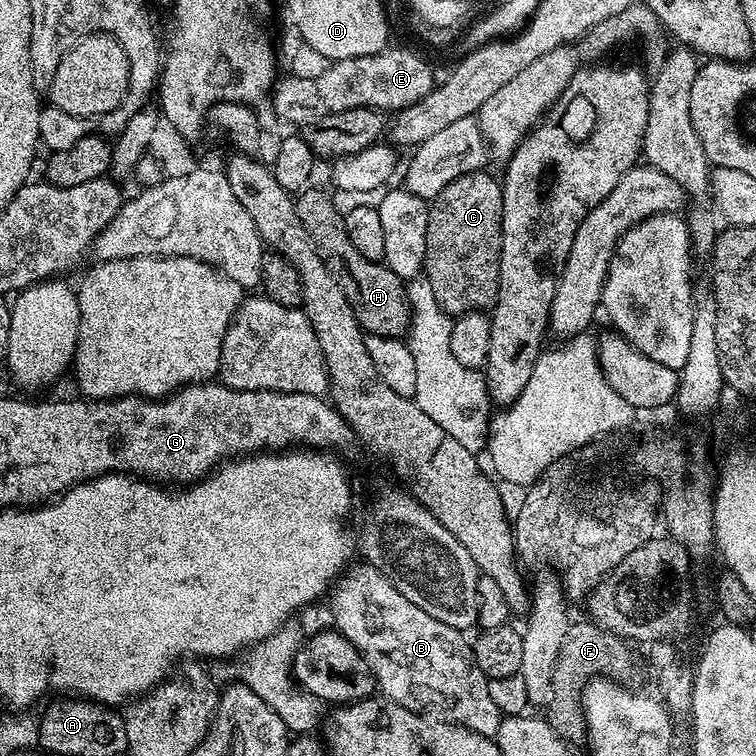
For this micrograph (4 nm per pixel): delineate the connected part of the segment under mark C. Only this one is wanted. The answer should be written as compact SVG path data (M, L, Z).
M488 170L467 172L446 186L431 201L426 226L423 275L449 316L491 309L500 289L502 258L502 198L504 189Z

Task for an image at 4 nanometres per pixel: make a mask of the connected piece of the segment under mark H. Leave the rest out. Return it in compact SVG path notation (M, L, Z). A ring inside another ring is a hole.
M309 186L295 197L298 218L302 218L302 226L306 226L306 234L310 234L310 242L314 242L314 250L318 250L318 258L326 262L326 270L334 274L334 282L342 286L342 294L350 302L356 315L356 321L365 333L374 336L403 337L412 323L412 310L408 306L408 289L405 281L394 274L388 265L370 258L362 258L354 246L350 246L350 234L346 234L344 214L335 209L331 191L323 192L317 186Z

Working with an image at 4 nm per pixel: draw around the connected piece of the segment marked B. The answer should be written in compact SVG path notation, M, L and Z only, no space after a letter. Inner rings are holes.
M367 562L358 564L345 571L335 581L330 592L332 616L336 619L335 631L341 632L363 653L373 676L376 677L377 689L396 704L413 710L437 708L438 711L445 712L440 714L447 717L451 723L460 724L483 736L495 737L502 713L490 698L489 679L474 658L469 637L464 637L467 635L461 629L446 626L446 622L438 622L438 618L426 614L426 610L414 606L414 602L410 602L410 598L406 598L406 594L402 594L402 590L394 586L390 577L382 574L371 564Z

